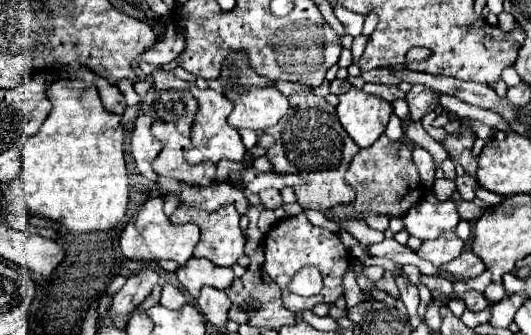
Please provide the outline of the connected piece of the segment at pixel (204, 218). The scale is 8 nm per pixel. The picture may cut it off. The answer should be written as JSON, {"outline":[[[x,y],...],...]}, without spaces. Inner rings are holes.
{"outline":[[[227,205],[221,207],[219,211],[201,211],[201,209],[189,209],[189,207],[179,207],[173,215],[171,215],[173,223],[195,223],[201,229],[201,239],[193,251],[195,257],[205,257],[209,261],[213,261],[219,267],[231,267],[237,263],[239,257],[243,257],[243,249],[245,249],[245,235],[239,227],[239,219],[237,219],[237,211],[235,207]]]}

